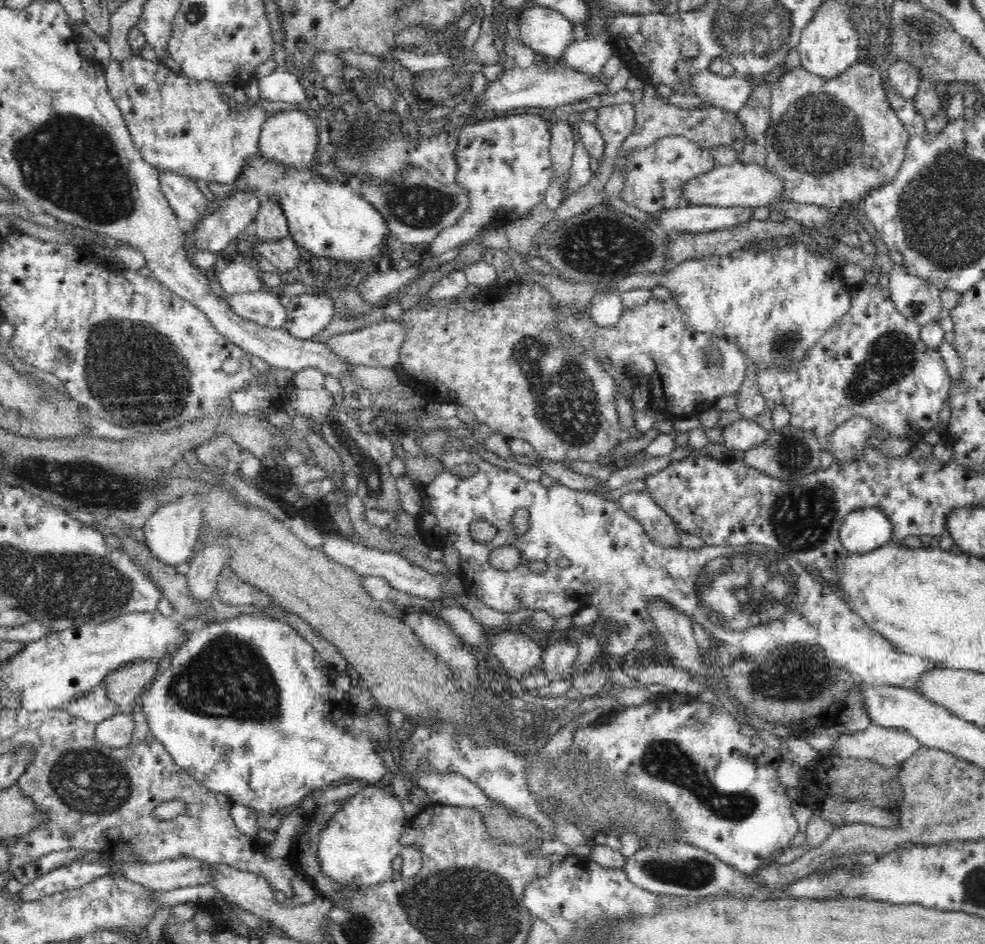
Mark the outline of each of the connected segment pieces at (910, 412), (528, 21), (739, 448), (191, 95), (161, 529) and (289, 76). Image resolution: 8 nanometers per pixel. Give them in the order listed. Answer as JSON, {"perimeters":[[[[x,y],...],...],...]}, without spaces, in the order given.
{"perimeters":[[[[872,280],[860,282],[853,287],[850,310],[834,326],[831,326],[830,330],[827,330],[822,335],[822,338],[819,338],[818,342],[814,343],[814,346],[810,347],[806,358],[802,362],[790,363],[790,366],[772,365],[760,368],[758,372],[758,387],[762,391],[762,397],[769,405],[782,404],[788,409],[791,414],[790,425],[804,431],[814,431],[814,434],[821,439],[830,435],[830,432],[834,432],[835,428],[838,428],[838,426],[844,424],[850,418],[862,416],[868,418],[868,421],[872,421],[880,431],[886,431],[888,437],[897,436],[899,439],[920,442],[923,440],[926,432],[936,426],[938,414],[940,414],[940,410],[942,410],[942,406],[944,406],[944,402],[946,402],[946,398],[950,394],[950,386],[952,386],[951,376],[948,374],[942,355],[938,353],[936,348],[928,348],[924,344],[924,341],[920,338],[920,328],[921,326],[918,323],[906,318],[897,310],[894,302],[891,300],[888,288],[884,289],[878,282]]],[[[530,6],[522,14],[518,14],[515,22],[520,29],[520,42],[524,46],[530,47],[538,56],[554,56],[558,59],[563,56],[566,48],[576,41],[572,22],[562,13],[552,10],[550,7]]],[[[740,419],[721,428],[724,444],[734,454],[761,446],[771,433],[758,425],[755,420]]],[[[132,55],[126,60],[111,59],[105,69],[106,82],[112,99],[122,111],[132,140],[142,157],[160,173],[170,172],[188,176],[194,180],[220,185],[234,185],[247,163],[260,156],[259,138],[262,125],[270,116],[259,106],[230,108],[219,85],[212,81],[196,80],[173,72],[163,62]]],[[[196,493],[174,499],[171,503],[156,509],[142,528],[145,535],[144,544],[150,549],[150,554],[166,562],[167,565],[177,565],[182,568],[183,564],[194,554],[194,546],[198,544],[198,534],[204,522],[202,504],[204,504],[204,497]]],[[[276,68],[271,74],[259,78],[260,97],[272,101],[289,103],[305,102],[306,92],[300,78],[291,69]]]]}

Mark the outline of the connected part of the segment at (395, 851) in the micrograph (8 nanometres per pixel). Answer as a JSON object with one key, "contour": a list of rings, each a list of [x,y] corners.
{"contour":[[[362,785],[360,791],[332,814],[328,820],[328,826],[320,834],[318,861],[320,861],[322,873],[332,881],[346,886],[372,886],[389,881],[394,877],[392,874],[394,858],[401,854],[402,846],[398,840],[404,832],[404,826],[409,822],[400,800],[395,795],[390,795],[387,790],[376,788],[376,785]]]}

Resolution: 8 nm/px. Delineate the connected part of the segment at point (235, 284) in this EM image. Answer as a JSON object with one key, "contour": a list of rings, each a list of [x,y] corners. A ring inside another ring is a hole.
{"contour":[[[232,261],[219,273],[216,273],[224,292],[229,296],[242,292],[257,292],[265,289],[260,279],[260,270],[248,262]]]}

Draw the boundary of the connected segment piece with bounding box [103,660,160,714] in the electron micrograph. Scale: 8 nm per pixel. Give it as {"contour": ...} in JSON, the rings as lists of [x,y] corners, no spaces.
{"contour":[[[134,661],[111,673],[104,682],[108,698],[120,713],[132,712],[136,696],[155,678],[160,661]]]}

